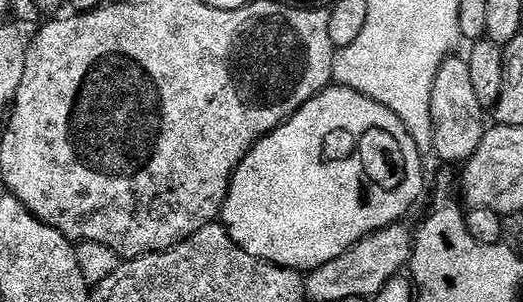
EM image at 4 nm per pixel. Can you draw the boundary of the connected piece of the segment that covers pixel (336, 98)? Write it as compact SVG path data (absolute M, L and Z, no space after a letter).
M330 85L314 99L307 101L307 105L299 108L286 123L280 123L270 135L264 135L247 152L245 160L237 166L237 171L233 174L219 219L227 229L231 241L235 241L239 249L251 253L251 257L259 257L280 267L290 267L292 271L308 273L319 269L319 265L327 265L327 261L335 261L335 257L347 253L347 249L351 249L368 235L374 235L376 231L406 218L404 215L416 205L417 198L425 191L425 163L421 159L424 159L423 153L419 145L415 145L415 137L411 137L407 125L403 125L403 121L399 121L399 117L395 117L395 113L391 113L387 105L379 105L379 101L346 87Z

